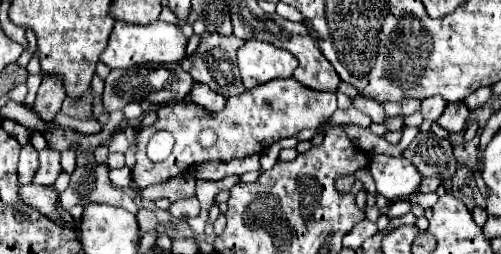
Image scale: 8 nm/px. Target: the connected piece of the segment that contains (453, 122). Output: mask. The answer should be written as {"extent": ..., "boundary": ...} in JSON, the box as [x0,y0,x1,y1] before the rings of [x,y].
{"extent":[436,102,470,134],"boundary":[[[456,102],[456,104],[448,104],[444,108],[444,114],[436,120],[440,128],[444,128],[446,132],[450,134],[458,134],[464,130],[466,126],[466,118],[470,116],[470,110],[462,104],[462,102]]]}

